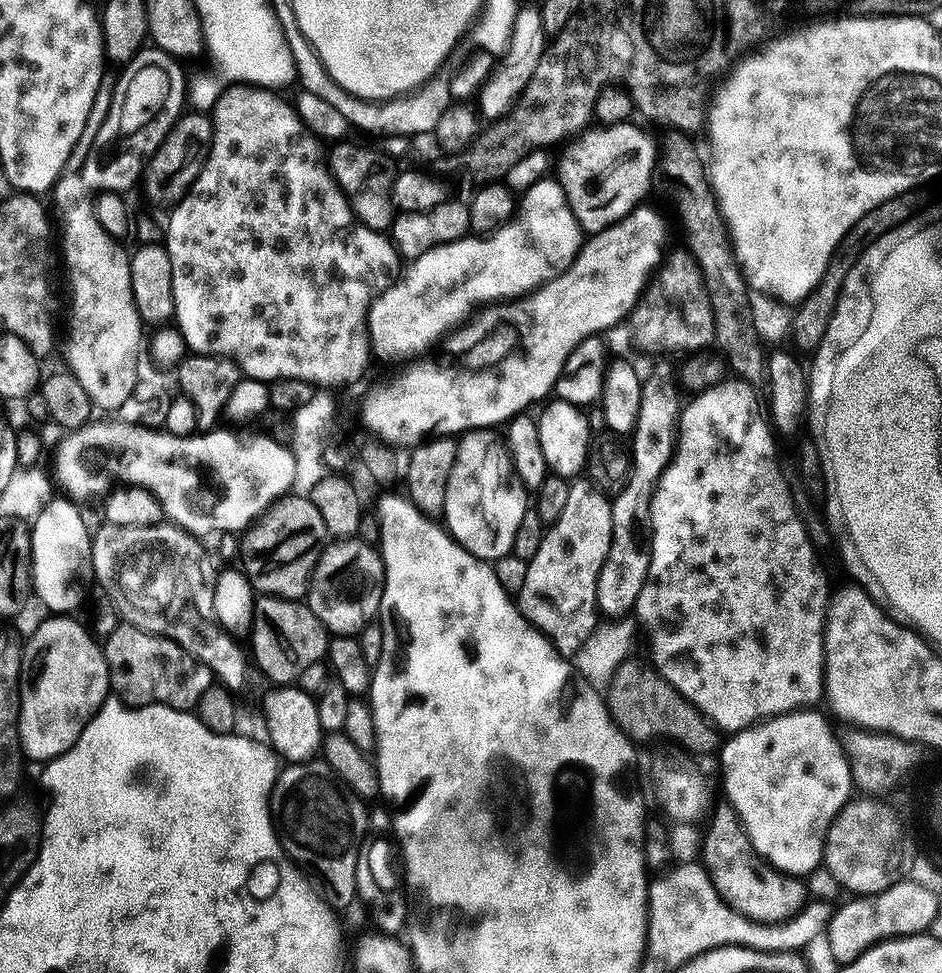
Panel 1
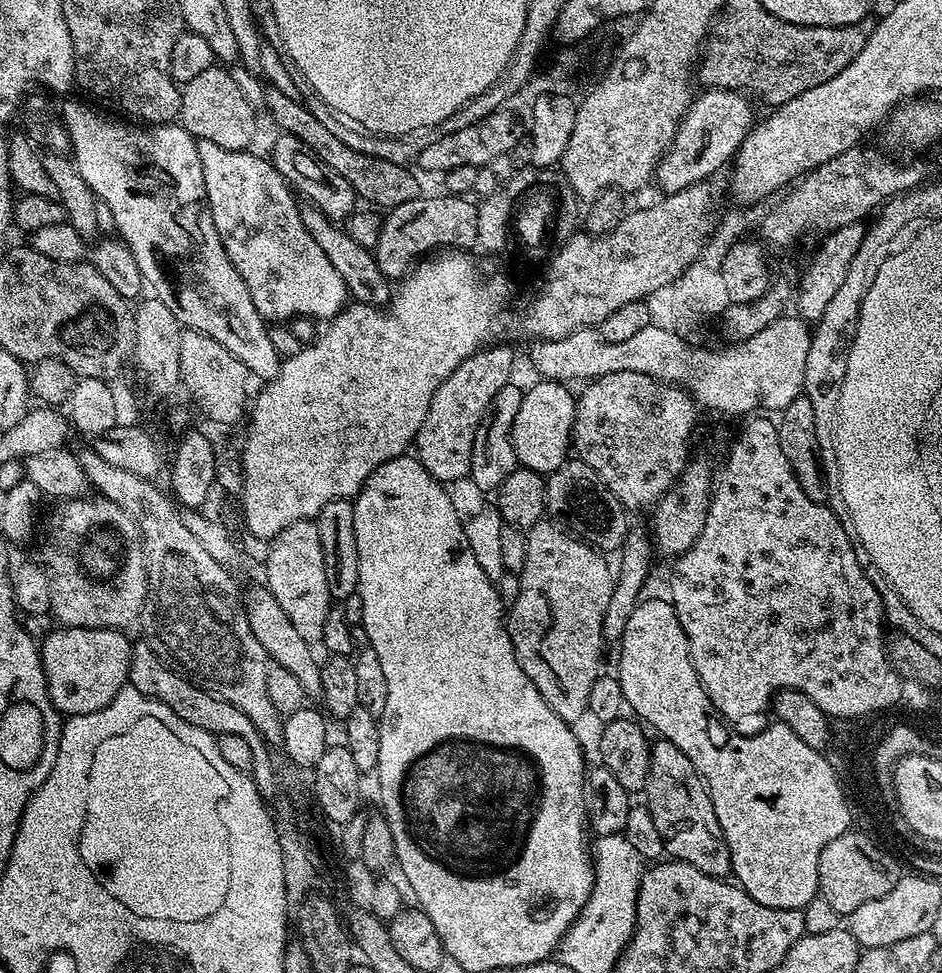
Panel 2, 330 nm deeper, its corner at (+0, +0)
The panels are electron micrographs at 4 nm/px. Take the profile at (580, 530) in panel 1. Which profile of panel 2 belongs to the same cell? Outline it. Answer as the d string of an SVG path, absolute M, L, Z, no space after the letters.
M542 519L526 532L526 566L518 573L518 598L510 605L510 620L514 625L511 638L522 670L534 682L545 702L561 718L575 722L580 715L588 712L590 686L594 686L596 677L602 672L600 647L605 647L606 644L604 619L612 597L614 572L613 569L608 569L603 551L593 548L579 535L571 536L570 533L563 532L558 525L551 524L550 520Z

